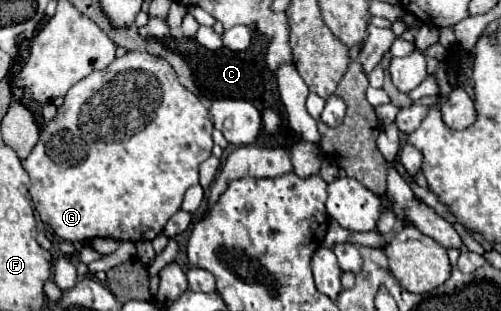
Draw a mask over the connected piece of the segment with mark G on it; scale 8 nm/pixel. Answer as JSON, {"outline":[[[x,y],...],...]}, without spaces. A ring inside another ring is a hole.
{"outline":[[[127,51],[123,57],[117,57],[109,67],[105,67],[101,71],[93,71],[89,77],[75,83],[69,89],[69,93],[65,95],[65,103],[57,109],[55,119],[51,119],[43,127],[39,143],[35,145],[35,149],[23,161],[23,167],[27,169],[29,177],[31,177],[31,187],[29,187],[31,201],[37,209],[41,221],[45,225],[49,225],[65,241],[75,243],[75,241],[95,239],[95,237],[111,237],[115,241],[135,241],[135,243],[137,241],[153,241],[163,231],[169,217],[181,209],[185,191],[191,185],[199,183],[199,165],[207,157],[211,157],[213,123],[209,119],[209,111],[207,111],[205,103],[179,83],[171,65],[161,65],[161,59],[153,57],[153,55],[149,55],[149,59],[143,59],[143,57],[147,57],[147,55],[141,53],[141,51]]]}

